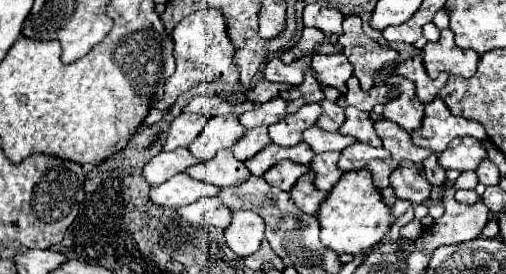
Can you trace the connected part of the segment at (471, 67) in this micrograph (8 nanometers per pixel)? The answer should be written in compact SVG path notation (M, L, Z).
M444 29L436 43L424 45L422 59L430 79L436 79L442 71L460 77L472 77L476 73L480 55L472 49L460 49L454 43L454 33L450 29Z

